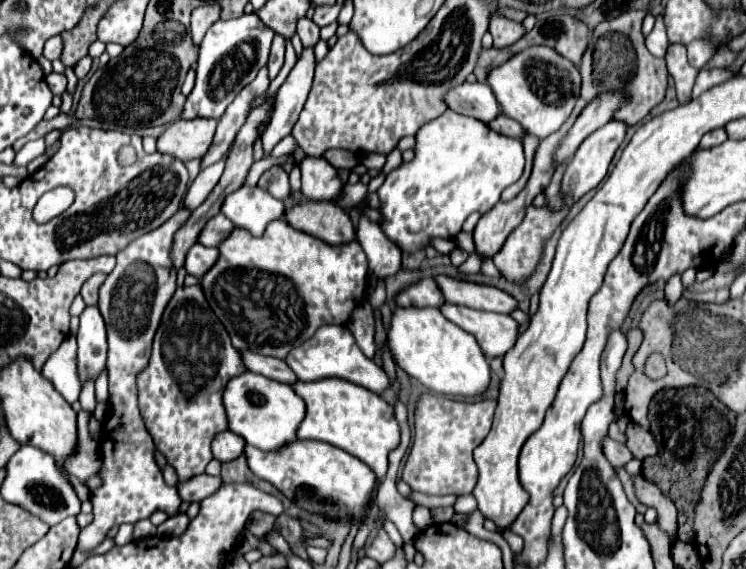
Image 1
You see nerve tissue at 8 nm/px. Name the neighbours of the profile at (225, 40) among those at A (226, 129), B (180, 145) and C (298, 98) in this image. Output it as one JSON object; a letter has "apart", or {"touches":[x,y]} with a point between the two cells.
{"A":{"touches":[241,90]},"B":{"touches":[199,117]},"C":"apart"}

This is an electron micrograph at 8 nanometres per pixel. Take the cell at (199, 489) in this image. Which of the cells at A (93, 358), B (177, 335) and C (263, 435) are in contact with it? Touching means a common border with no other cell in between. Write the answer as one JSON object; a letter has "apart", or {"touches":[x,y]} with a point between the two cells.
{"A":"apart","B":{"touches":[191,478]},"C":"apart"}

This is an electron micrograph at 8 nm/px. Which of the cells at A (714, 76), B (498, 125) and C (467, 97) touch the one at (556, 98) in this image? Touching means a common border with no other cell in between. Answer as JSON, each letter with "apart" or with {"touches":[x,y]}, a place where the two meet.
{"A":"apart","B":{"touches":[515,120]},"C":{"touches":[495,97]}}

